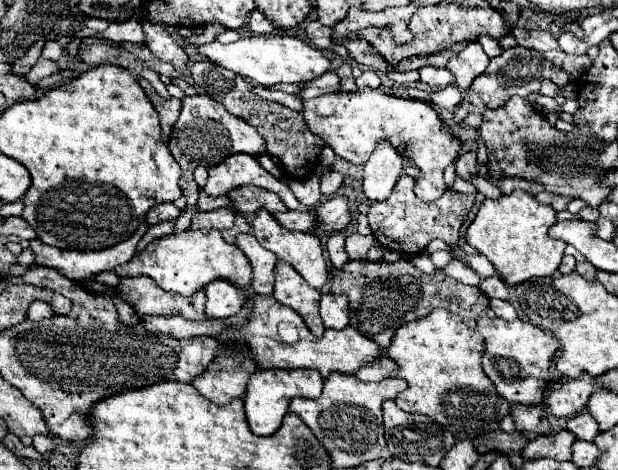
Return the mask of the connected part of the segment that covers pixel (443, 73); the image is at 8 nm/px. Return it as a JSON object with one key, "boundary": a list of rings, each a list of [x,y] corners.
{"boundary":[[[425,65],[419,69],[419,75],[421,75],[421,83],[429,85],[431,89],[443,89],[443,87],[455,83],[455,75],[445,67]]]}

